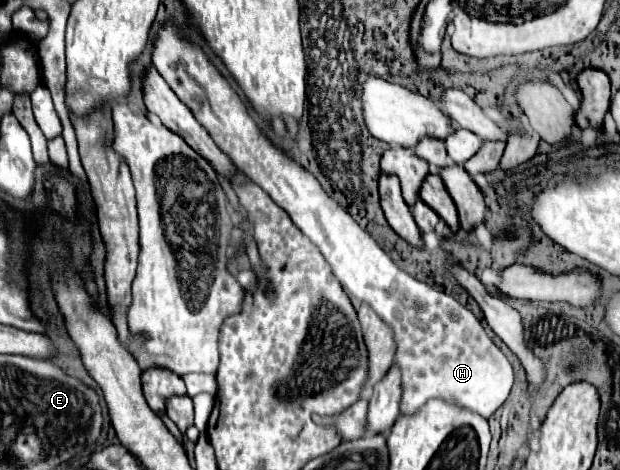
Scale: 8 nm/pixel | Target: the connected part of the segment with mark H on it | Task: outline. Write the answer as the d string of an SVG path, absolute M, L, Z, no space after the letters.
M165 24L159 32L153 48L153 66L179 100L191 108L217 146L231 156L235 166L261 186L319 248L343 290L371 306L371 310L389 324L397 344L395 364L401 370L401 414L413 416L427 400L441 398L471 412L479 412L483 418L493 416L511 392L513 368L473 312L461 306L453 296L415 280L395 266L349 212L325 194L313 174L305 172L259 132L241 98L207 60L203 50L181 40L171 24Z

